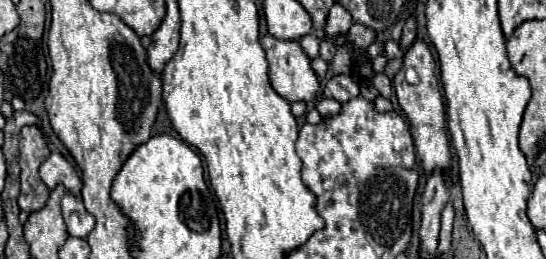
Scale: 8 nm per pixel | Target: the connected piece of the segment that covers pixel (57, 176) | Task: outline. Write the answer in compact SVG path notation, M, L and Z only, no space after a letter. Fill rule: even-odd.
M53 151L49 155L49 159L39 167L39 175L43 179L43 183L53 189L57 183L63 183L65 189L77 197L81 197L81 179L77 175L77 171L73 169L73 165L57 151Z

